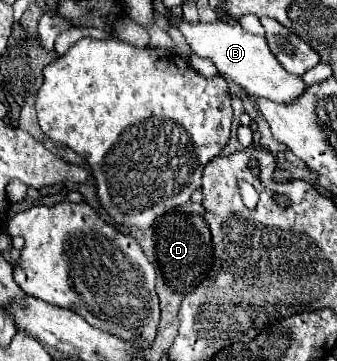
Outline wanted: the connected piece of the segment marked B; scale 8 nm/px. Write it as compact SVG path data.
M175 20L173 24L177 24L181 28L183 36L191 44L193 54L197 54L201 58L211 58L215 62L219 74L225 76L227 80L235 82L237 86L241 86L249 96L267 98L267 100L277 102L277 104L291 104L299 96L305 94L305 90L307 90L305 82L299 76L289 74L279 64L279 60L271 54L267 40L263 36L249 34L241 26L229 26L223 22L187 24L183 20Z

